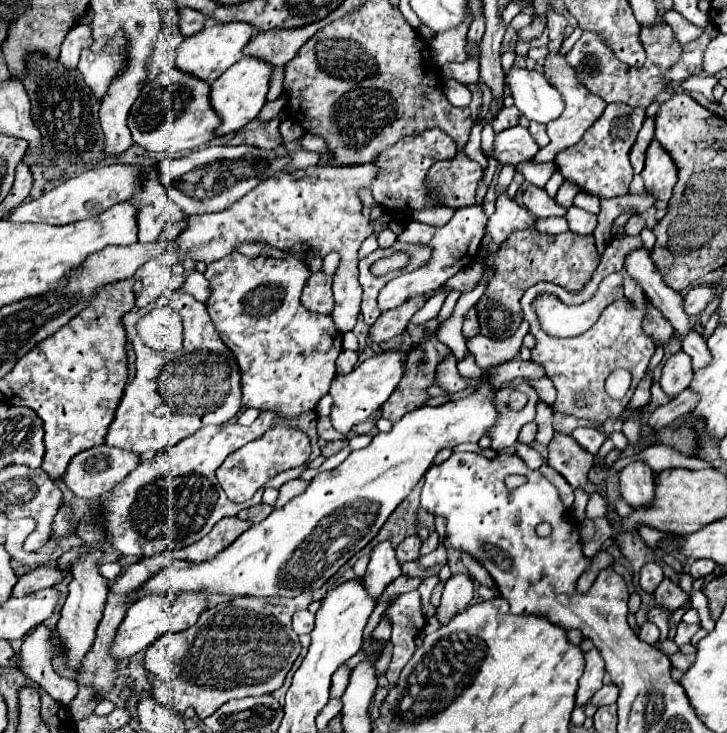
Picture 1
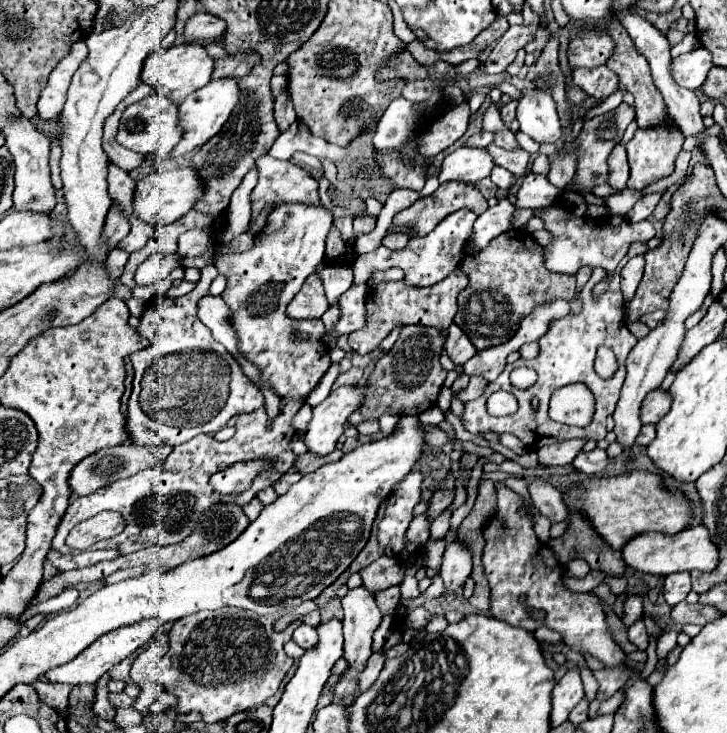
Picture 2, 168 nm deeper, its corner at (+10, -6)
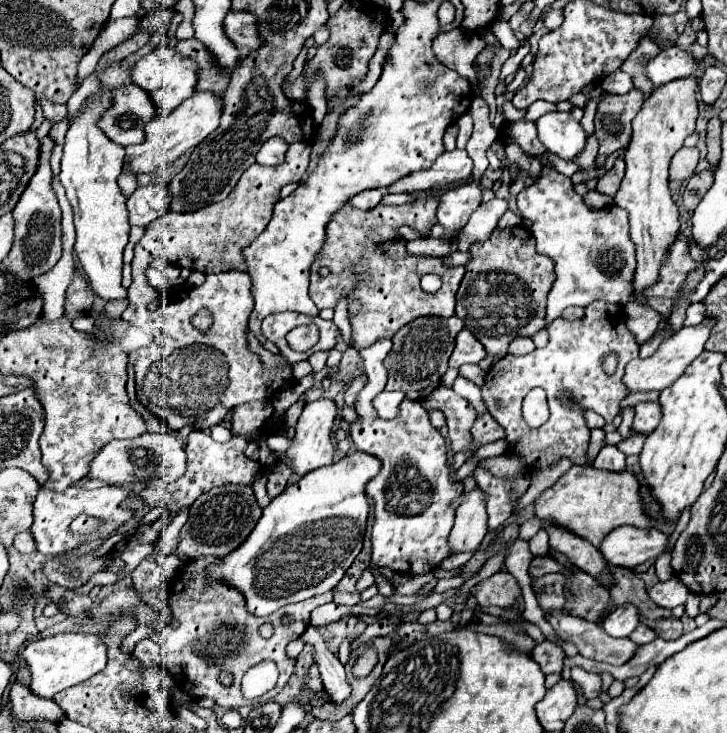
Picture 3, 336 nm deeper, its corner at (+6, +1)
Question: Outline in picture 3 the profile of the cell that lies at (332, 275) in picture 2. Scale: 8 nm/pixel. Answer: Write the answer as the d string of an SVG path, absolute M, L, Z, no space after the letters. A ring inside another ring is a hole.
M341 299L341 301L337 303L337 307L335 307L333 323L337 325L337 329L339 329L341 337L343 337L343 341L345 341L347 345L353 345L353 343L351 343L351 323L349 323L349 319L345 317L345 307L347 307L347 301Z

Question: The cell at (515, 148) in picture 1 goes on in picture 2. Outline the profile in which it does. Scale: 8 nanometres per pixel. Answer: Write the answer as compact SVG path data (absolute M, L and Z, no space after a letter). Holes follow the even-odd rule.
M461 146L445 156L441 164L439 182L447 180L463 180L463 182L479 182L491 176L495 162L487 148L467 148Z

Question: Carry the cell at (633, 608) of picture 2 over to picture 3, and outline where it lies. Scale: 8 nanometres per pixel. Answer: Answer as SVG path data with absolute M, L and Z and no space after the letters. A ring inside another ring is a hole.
M623 605L615 609L603 621L603 629L611 637L629 637L637 625L639 625L639 611L633 605Z

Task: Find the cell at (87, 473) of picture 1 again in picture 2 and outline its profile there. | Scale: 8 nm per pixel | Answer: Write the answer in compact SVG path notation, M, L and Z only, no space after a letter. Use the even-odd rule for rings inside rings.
M119 444L119 446L113 446L113 448L101 448L97 450L95 454L83 458L73 470L71 470L71 476L69 476L69 486L71 486L71 492L75 496L87 496L87 494L93 494L95 490L103 488L105 484L113 484L121 478L129 478L145 468L151 468L151 466L159 466L161 460L157 460L155 452L149 450L149 448L143 448L143 446L137 446L137 444Z

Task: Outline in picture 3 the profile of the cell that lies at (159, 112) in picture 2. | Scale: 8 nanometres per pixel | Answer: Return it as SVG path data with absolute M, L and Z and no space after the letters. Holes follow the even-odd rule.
M127 85L113 91L111 109L107 109L97 127L117 145L127 147L145 139L143 125L153 121L155 107L151 97L137 85Z

